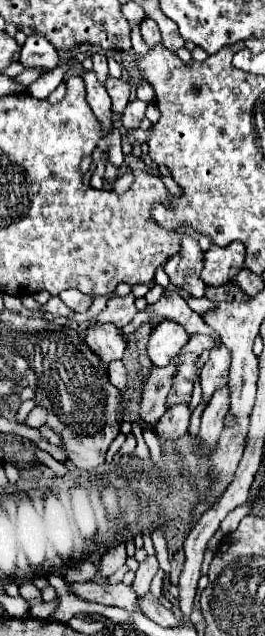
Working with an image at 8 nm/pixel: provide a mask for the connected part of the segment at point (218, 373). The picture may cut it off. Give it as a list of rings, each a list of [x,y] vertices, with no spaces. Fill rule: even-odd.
[[[226,346],[212,348],[208,362],[202,366],[202,372],[200,372],[204,402],[210,402],[212,394],[228,384],[228,366],[230,366],[230,352],[226,350]]]

